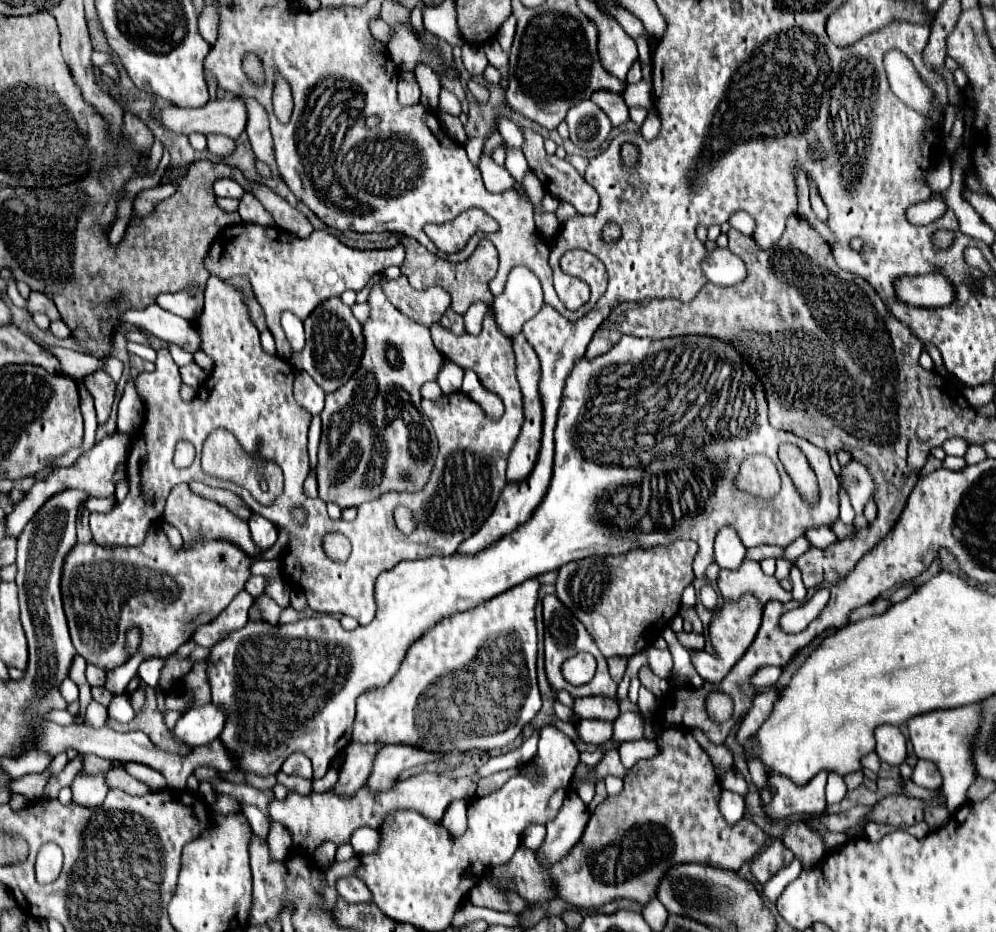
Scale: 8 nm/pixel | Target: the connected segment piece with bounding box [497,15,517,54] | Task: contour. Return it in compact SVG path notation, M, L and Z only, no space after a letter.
M511 15L511 18L499 28L499 34L497 34L497 40L499 40L499 44L501 44L501 48L503 48L503 52L507 52L509 54L509 48L511 48L513 43L513 38L516 32L516 18Z

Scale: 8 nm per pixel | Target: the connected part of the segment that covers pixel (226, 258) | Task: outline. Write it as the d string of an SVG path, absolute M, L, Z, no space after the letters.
M233 224L225 228L211 244L203 264L209 274L229 280L233 276L247 276L253 292L265 310L267 326L272 333L277 356L289 358L291 347L279 326L279 314L293 310L305 320L321 302L333 296L341 296L345 290L359 292L373 274L387 270L389 266L401 266L405 258L403 244L385 250L357 250L345 246L329 230L315 230L309 238L297 238L287 230L259 224Z

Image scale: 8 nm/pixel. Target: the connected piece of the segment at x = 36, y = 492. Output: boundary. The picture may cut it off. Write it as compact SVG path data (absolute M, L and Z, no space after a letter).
M117 430L115 434L105 436L101 442L95 442L83 456L77 458L77 462L75 462L73 466L69 466L69 468L53 468L43 480L39 480L39 482L33 484L33 488L31 488L29 494L27 494L27 498L21 500L21 502L17 504L17 508L13 510L13 514L9 514L9 516L5 518L7 534L13 536L13 538L17 538L17 536L23 532L25 524L31 520L31 514L33 514L35 510L39 510L39 506L43 506L43 502L45 502L47 498L55 496L55 494L61 492L61 490L79 488L79 490L85 490L85 492L87 492L89 496L93 496L93 498L113 496L113 492L115 492L113 474L115 474L117 464L127 458L129 442L131 442L131 438L129 438L127 434L123 434L123 432Z

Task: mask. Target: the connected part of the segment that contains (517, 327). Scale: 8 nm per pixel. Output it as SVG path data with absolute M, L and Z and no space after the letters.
M515 266L509 272L505 290L489 304L497 326L509 338L521 332L521 326L533 318L543 306L543 290L539 278L527 266Z

